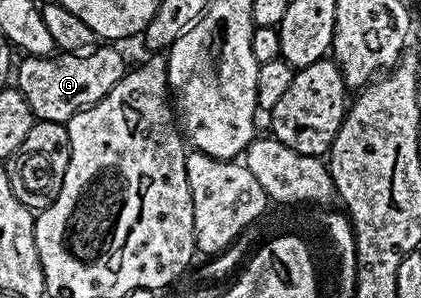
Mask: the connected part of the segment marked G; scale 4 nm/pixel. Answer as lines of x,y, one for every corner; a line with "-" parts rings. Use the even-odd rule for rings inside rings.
98,44
93,47
89,52
83,52
81,54
67,54
65,52
55,52
49,56
26,56
21,60
22,63
17,63
16,66
16,88
21,94
24,96
26,100
28,100
28,108
33,112
35,119
39,122
64,122
67,123
70,121
72,116
76,116
76,112
80,112
81,110
85,110
87,106
94,106
98,101
101,100
104,96
108,96
108,92
112,92
112,88
122,77
125,76
128,63
122,59
122,54
117,50
117,45
114,44

